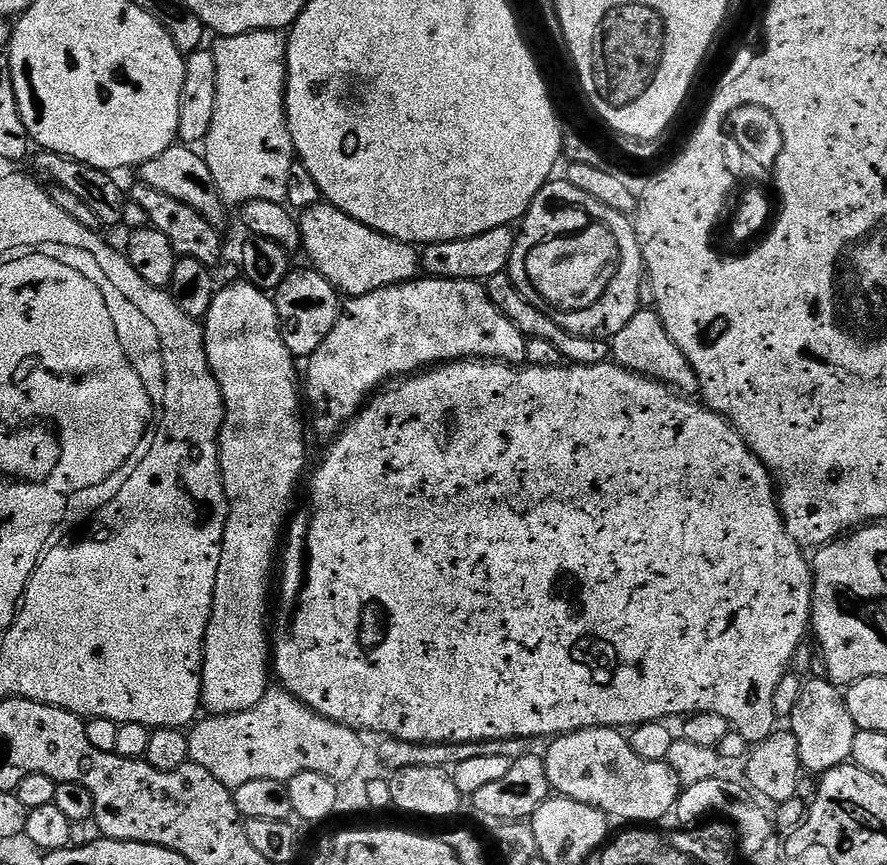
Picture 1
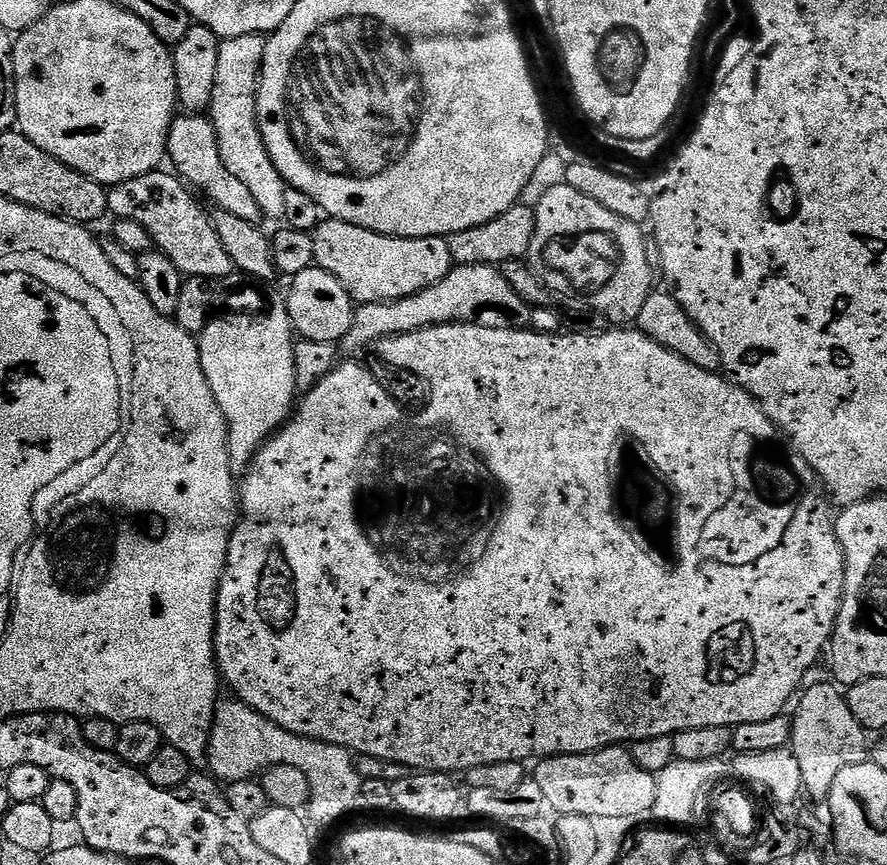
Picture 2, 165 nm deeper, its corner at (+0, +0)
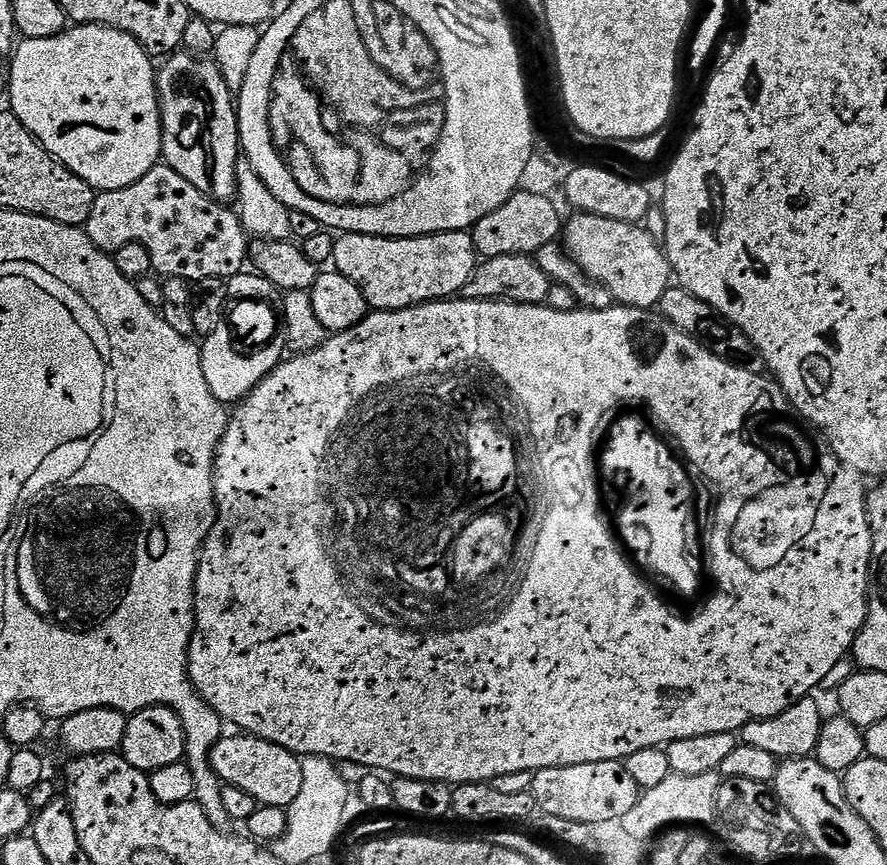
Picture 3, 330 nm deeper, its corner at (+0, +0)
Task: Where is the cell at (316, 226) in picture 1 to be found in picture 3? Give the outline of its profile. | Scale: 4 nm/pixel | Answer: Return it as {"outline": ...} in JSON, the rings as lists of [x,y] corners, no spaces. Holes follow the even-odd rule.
{"outline":[[[467,231],[436,232],[433,236],[367,236],[346,232],[336,236],[331,263],[335,271],[350,278],[350,282],[354,282],[354,286],[362,290],[368,300],[369,309],[389,312],[415,304],[426,304],[429,300],[446,300],[455,294],[463,293],[464,287],[476,273],[478,253]]]}

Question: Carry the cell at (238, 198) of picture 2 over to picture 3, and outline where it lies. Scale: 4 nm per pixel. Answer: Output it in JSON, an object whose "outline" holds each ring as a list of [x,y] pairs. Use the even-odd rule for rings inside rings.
{"outline":[[[188,50],[177,51],[159,65],[156,90],[160,93],[160,121],[164,131],[163,163],[182,174],[190,186],[198,186],[198,190],[212,200],[235,201],[236,165],[242,160],[238,104],[230,86],[226,86],[226,78],[222,78],[222,70],[215,59]]]}

